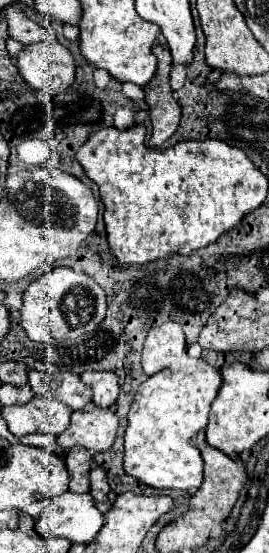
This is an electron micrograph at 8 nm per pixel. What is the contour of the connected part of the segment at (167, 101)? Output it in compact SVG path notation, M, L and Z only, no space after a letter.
M155 46L153 54L159 60L157 74L143 90L145 90L145 100L147 100L151 122L153 122L153 134L151 134L149 144L153 148L159 148L179 128L181 106L173 98L173 90L169 86L169 70L171 70L171 52L169 52L169 48Z

